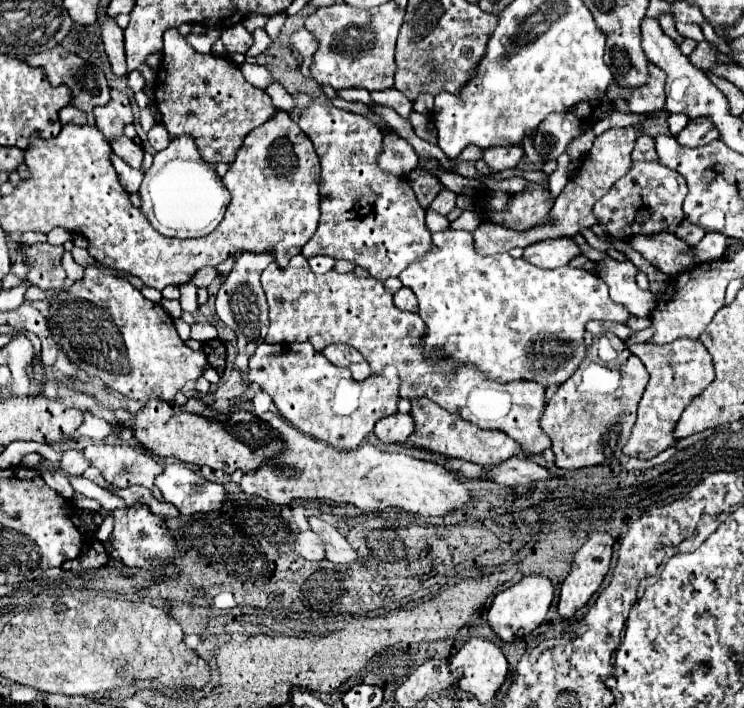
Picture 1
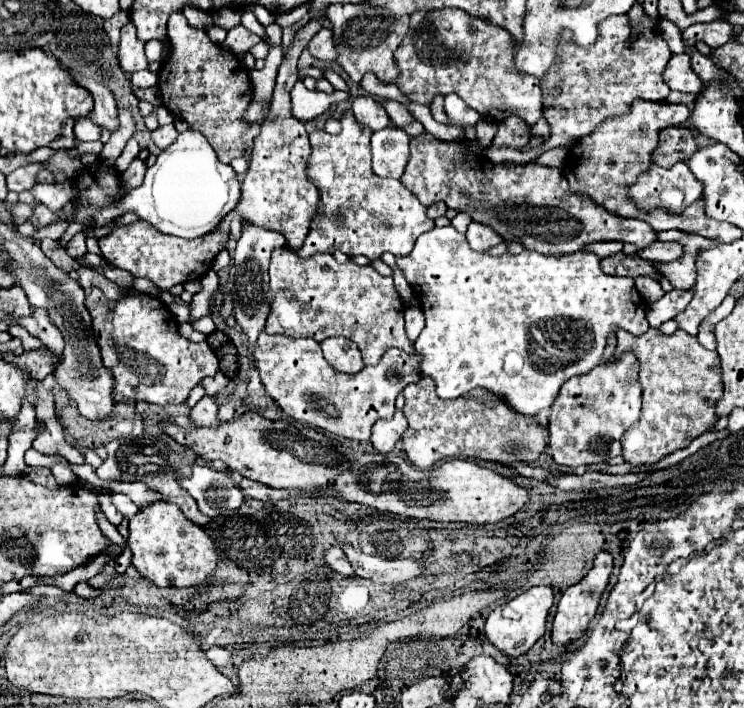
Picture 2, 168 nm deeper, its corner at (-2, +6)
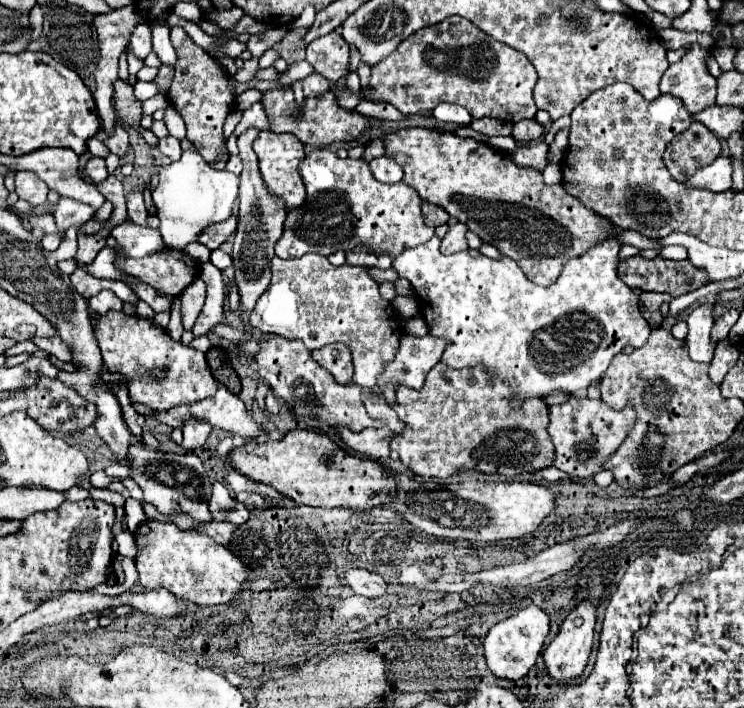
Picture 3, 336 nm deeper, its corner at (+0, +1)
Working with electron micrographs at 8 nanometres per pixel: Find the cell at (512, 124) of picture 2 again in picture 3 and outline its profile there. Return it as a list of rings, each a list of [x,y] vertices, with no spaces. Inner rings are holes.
[[[524,119],[524,121],[518,121],[514,123],[514,129],[512,129],[512,137],[516,141],[524,141],[524,143],[530,143],[530,141],[536,141],[544,135],[544,127],[536,121],[536,119]]]

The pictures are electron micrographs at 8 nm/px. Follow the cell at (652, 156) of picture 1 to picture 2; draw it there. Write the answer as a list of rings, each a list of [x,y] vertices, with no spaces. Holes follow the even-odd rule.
[[[688,122],[684,126],[670,126],[666,130],[660,130],[652,162],[658,166],[672,166],[680,160],[690,158],[696,148],[696,134],[690,130]]]

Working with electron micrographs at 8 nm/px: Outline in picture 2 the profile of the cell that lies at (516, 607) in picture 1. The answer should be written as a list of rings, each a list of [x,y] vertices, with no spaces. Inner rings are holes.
[[[532,586],[530,590],[526,590],[520,596],[508,600],[506,604],[496,606],[490,612],[490,616],[486,618],[484,632],[486,632],[488,640],[512,658],[528,652],[532,648],[532,644],[544,634],[546,616],[548,616],[548,610],[550,610],[552,602],[554,602],[554,592],[552,592],[550,586]]]

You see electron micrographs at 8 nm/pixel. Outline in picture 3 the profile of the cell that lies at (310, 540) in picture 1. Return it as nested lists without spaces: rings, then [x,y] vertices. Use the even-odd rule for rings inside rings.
[[[348,569],[344,573],[344,579],[350,583],[352,591],[364,597],[380,597],[386,593],[386,581],[376,575],[370,573],[366,569]]]

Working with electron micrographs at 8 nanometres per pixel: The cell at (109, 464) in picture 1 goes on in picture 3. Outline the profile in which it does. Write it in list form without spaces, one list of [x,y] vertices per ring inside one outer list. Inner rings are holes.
[[[130,445],[128,459],[130,459],[132,477],[144,491],[144,501],[152,503],[162,515],[186,513],[200,523],[214,521],[208,511],[208,499],[212,497],[212,483],[210,477],[206,475],[200,457],[162,453],[162,451],[146,449],[142,445]]]

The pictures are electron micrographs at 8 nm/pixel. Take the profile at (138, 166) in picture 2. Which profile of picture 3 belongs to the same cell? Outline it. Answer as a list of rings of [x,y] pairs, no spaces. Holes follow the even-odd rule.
[[[138,189],[130,191],[126,203],[128,203],[128,217],[130,217],[130,221],[136,223],[136,225],[142,225],[142,227],[148,227],[148,223],[146,223],[146,219],[148,219],[148,211],[146,211],[142,193],[140,193]]]

